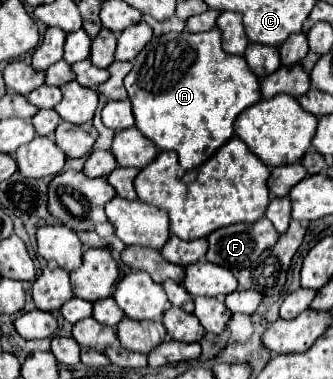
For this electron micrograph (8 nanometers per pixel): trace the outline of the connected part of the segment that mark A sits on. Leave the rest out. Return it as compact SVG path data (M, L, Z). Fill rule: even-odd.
M212 28L208 32L168 32L154 36L150 44L134 58L134 66L124 80L128 98L132 102L136 128L156 144L158 154L163 151L178 152L180 166L194 170L204 164L220 146L234 136L234 120L248 106L256 104L260 96L258 76L248 68L244 56L232 56L222 50L222 32Z

